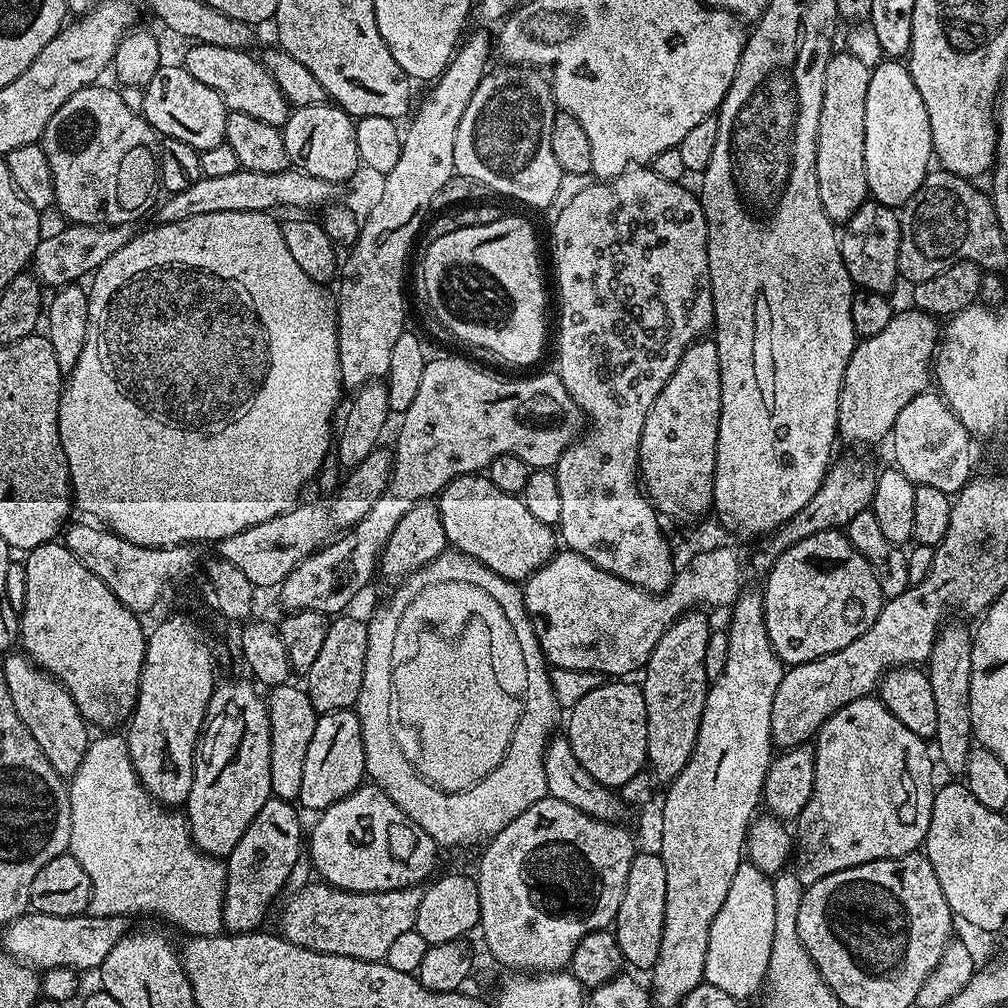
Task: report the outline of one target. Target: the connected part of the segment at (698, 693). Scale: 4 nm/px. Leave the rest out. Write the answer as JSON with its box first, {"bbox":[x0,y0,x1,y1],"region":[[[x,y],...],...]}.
{"bbox":[642,610,713,782],"region":[[[700,610],[685,612],[676,622],[668,627],[666,634],[658,638],[658,646],[650,654],[643,669],[642,687],[646,698],[646,718],[648,719],[648,759],[647,767],[657,781],[671,782],[679,774],[686,762],[690,762],[690,754],[698,738],[698,726],[702,722],[702,710],[706,706],[706,694],[710,683],[706,674],[706,642],[713,629],[708,625],[705,613]]]}

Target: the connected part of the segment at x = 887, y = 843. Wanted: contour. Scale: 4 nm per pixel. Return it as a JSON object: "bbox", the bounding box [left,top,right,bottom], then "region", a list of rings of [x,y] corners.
{"bbox":[794,696,934,886],"region":[[[863,696],[842,706],[821,726],[814,737],[814,790],[810,802],[806,802],[794,821],[794,871],[799,882],[807,886],[838,870],[871,860],[893,860],[923,845],[934,795],[934,756],[929,745],[927,748],[924,744],[927,744],[925,737],[914,734],[914,730],[906,730],[906,726],[886,710],[883,702],[872,696]]]}

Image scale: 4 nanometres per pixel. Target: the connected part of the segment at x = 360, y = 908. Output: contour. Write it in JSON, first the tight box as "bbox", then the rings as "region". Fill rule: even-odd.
{"bbox":[279,883,422,962],"region":[[[305,883],[299,892],[291,893],[280,916],[279,931],[284,939],[306,950],[380,962],[401,934],[415,929],[418,906],[422,902],[419,887],[389,892],[347,892],[331,884],[315,883]]]}

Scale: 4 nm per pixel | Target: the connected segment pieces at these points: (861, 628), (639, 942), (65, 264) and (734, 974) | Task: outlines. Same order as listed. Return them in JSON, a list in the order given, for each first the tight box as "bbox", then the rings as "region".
[{"bbox":[762,530,885,666],"region":[[[840,530],[810,534],[810,538],[802,538],[802,542],[794,542],[794,546],[786,549],[774,561],[771,568],[767,569],[766,576],[768,576],[768,581],[765,582],[764,588],[762,587],[766,634],[770,634],[770,646],[775,650],[780,663],[785,666],[805,664],[811,660],[822,658],[826,654],[834,654],[838,650],[842,650],[842,646],[850,646],[850,642],[854,642],[854,638],[866,634],[866,630],[870,630],[874,626],[878,614],[884,609],[885,598],[878,586],[878,578],[874,578],[874,570],[870,570],[870,562],[866,562],[866,558],[862,558],[862,554],[858,554],[858,550],[854,550],[847,535]]]},{"bbox":[614,851,666,970],"region":[[[637,851],[630,862],[622,906],[614,921],[616,941],[624,955],[625,965],[650,970],[658,962],[658,948],[662,946],[662,922],[666,914],[666,866],[655,851]]]},{"bbox":[31,224,136,288],"region":[[[70,224],[64,227],[68,228],[41,237],[31,258],[33,275],[45,287],[57,288],[85,279],[104,265],[107,258],[113,257],[122,246],[128,245],[136,234],[132,224]]]},{"bbox":[704,862,774,1002],"region":[[[744,862],[730,882],[730,894],[722,902],[722,910],[710,926],[706,946],[704,979],[709,984],[726,990],[737,1002],[761,991],[770,962],[771,943],[774,942],[774,886],[764,872]]]}]

